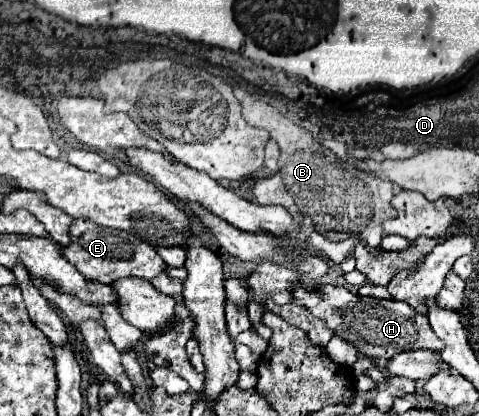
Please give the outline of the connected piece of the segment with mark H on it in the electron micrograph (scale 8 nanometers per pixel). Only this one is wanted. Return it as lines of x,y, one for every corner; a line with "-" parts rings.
294,283
290,287
290,293
296,305
306,307
314,317
322,319
326,327
334,331
334,335
346,339
356,347
360,355
370,357
374,361
390,361
396,353
410,349
432,349
432,351
444,349
444,341
438,339
436,333
432,331
428,317
418,313
414,307
410,307
404,301
362,297
362,295
354,295
346,287
338,287
330,283
318,289
308,289
302,283

